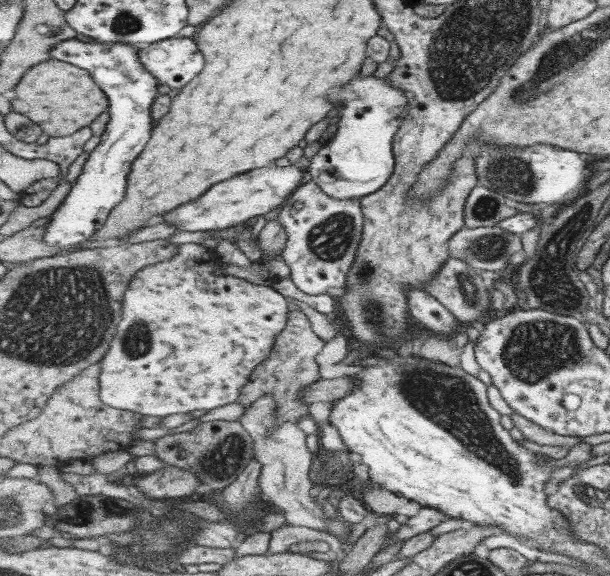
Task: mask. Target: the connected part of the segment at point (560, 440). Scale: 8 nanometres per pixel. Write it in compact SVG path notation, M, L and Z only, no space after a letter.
M513 413L509 417L512 417L514 428L521 432L523 438L538 445L570 448L584 443L577 436L558 435L544 430L540 426L526 420L526 418L520 416L518 413Z

